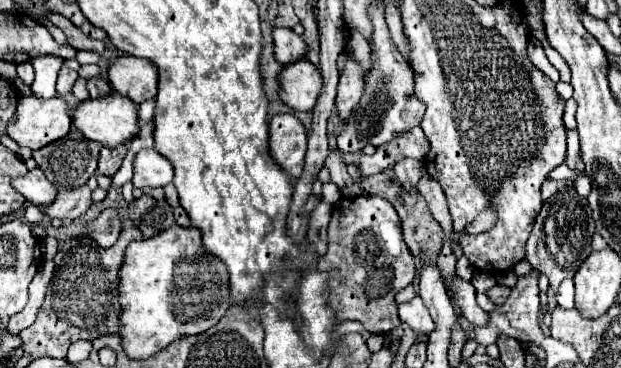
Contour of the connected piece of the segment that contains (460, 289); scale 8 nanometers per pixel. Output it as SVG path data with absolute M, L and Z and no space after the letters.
M457 276L451 280L451 290L455 290L455 302L461 308L463 316L475 326L487 326L487 312L483 312L475 302L475 288L471 282L465 282Z

